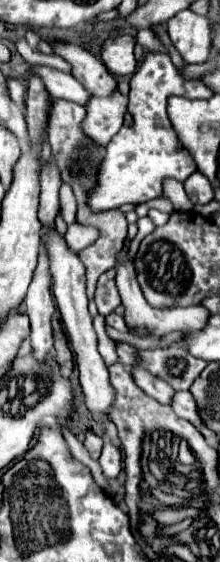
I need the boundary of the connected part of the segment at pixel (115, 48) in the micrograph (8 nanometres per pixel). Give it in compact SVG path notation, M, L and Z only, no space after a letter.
M121 34L121 36L109 38L105 42L103 52L101 52L101 60L109 68L109 72L113 72L115 76L133 74L137 68L137 60L135 60L133 50L135 50L135 36Z

